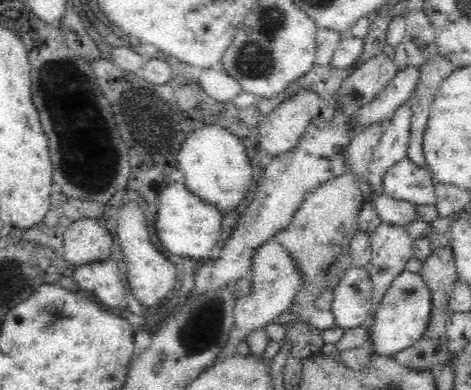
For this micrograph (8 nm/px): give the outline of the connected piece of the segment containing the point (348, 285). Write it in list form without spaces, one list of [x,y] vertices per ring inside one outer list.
[[[350,267],[339,278],[334,288],[331,311],[335,326],[344,329],[360,327],[369,318],[372,281],[365,267]]]

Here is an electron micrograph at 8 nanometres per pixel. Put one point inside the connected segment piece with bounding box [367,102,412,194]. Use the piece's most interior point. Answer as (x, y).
(394, 143)

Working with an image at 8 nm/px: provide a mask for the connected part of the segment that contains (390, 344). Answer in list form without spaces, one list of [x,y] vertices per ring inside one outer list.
[[[402,271],[392,281],[390,288],[387,288],[386,294],[382,296],[382,302],[378,304],[378,310],[374,312],[374,318],[371,318],[368,334],[374,355],[392,357],[420,340],[428,328],[430,312],[432,293],[426,281],[422,279],[420,273]]]

